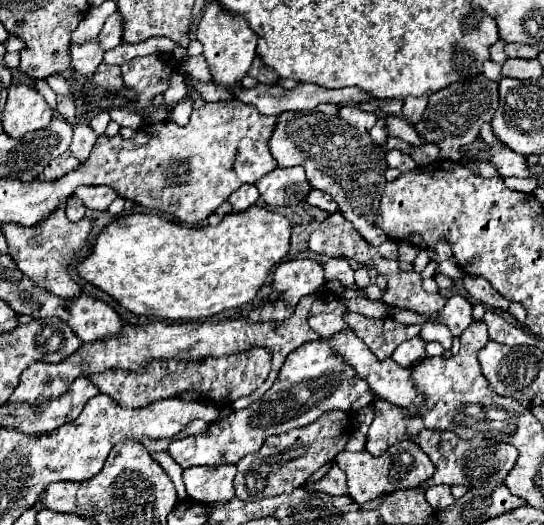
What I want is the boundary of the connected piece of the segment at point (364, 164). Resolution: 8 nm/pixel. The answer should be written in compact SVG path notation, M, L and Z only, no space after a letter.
M286 111L278 115L268 147L272 157L278 161L278 167L302 165L310 185L332 195L344 219L348 219L370 245L380 247L388 239L384 231L374 227L386 183L386 159L382 147L372 143L368 135L360 135L338 115L324 115L320 111Z

